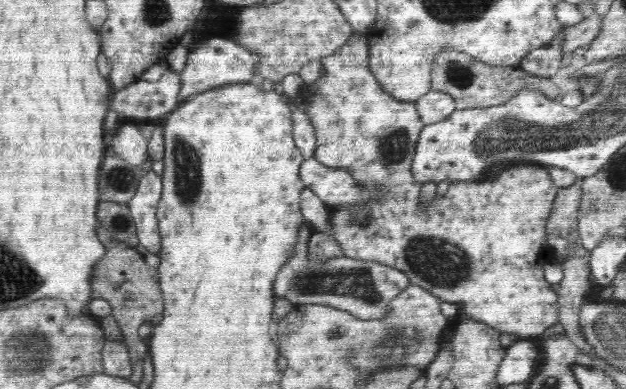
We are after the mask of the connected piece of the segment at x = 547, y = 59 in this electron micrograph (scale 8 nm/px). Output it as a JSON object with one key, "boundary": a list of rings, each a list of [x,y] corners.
{"boundary":[[[563,26],[562,32],[559,32],[556,38],[549,44],[537,47],[535,50],[529,52],[528,55],[525,55],[519,67],[531,75],[548,79],[557,74],[557,70],[562,67],[563,49],[561,49],[561,44],[563,44],[567,28],[569,27]]]}

